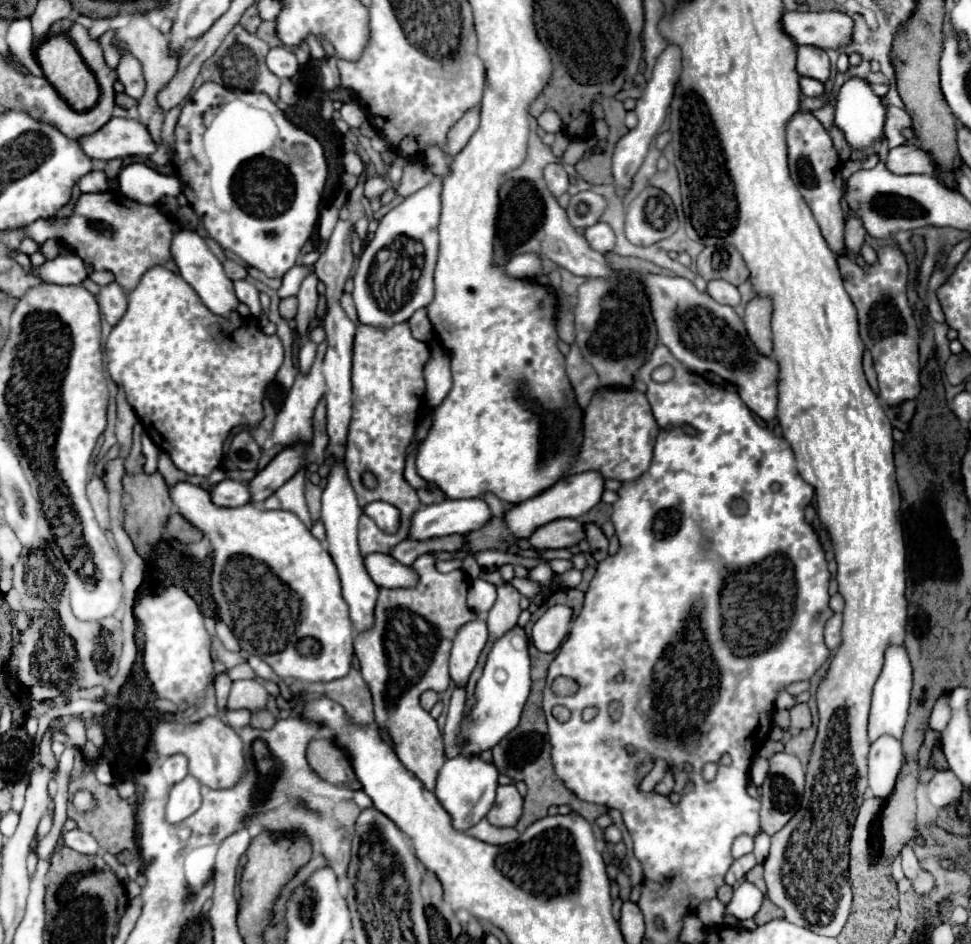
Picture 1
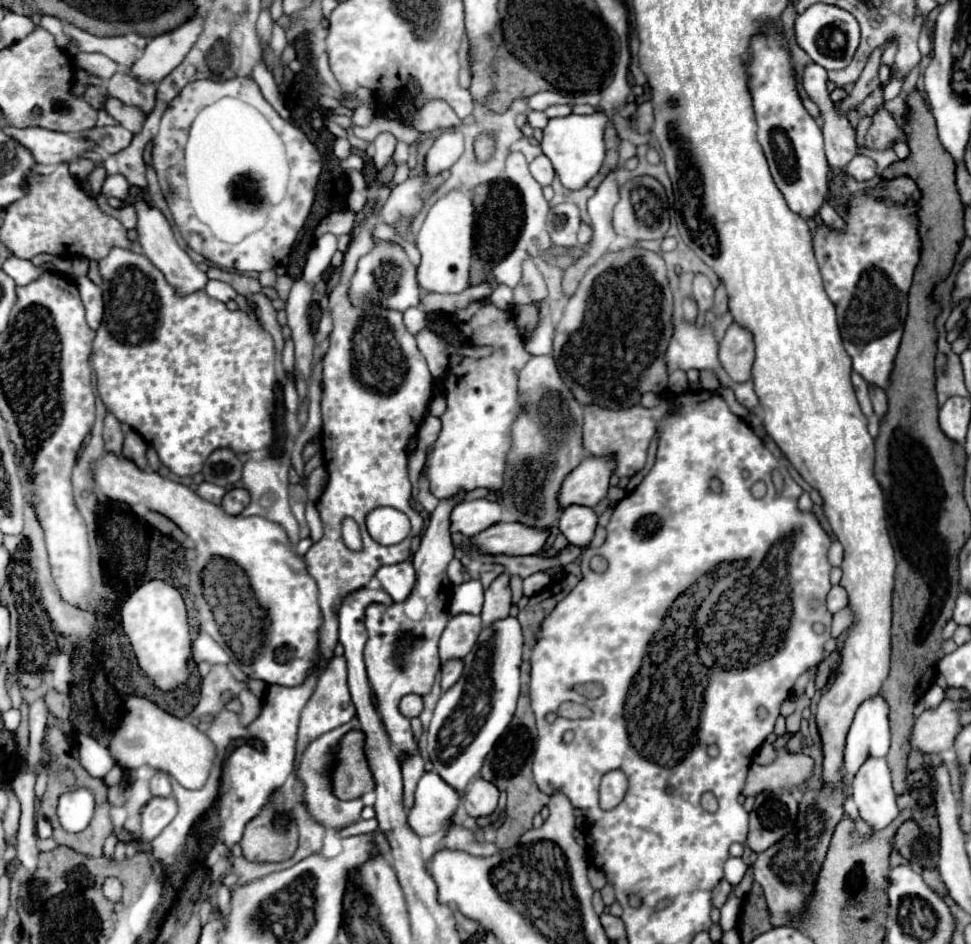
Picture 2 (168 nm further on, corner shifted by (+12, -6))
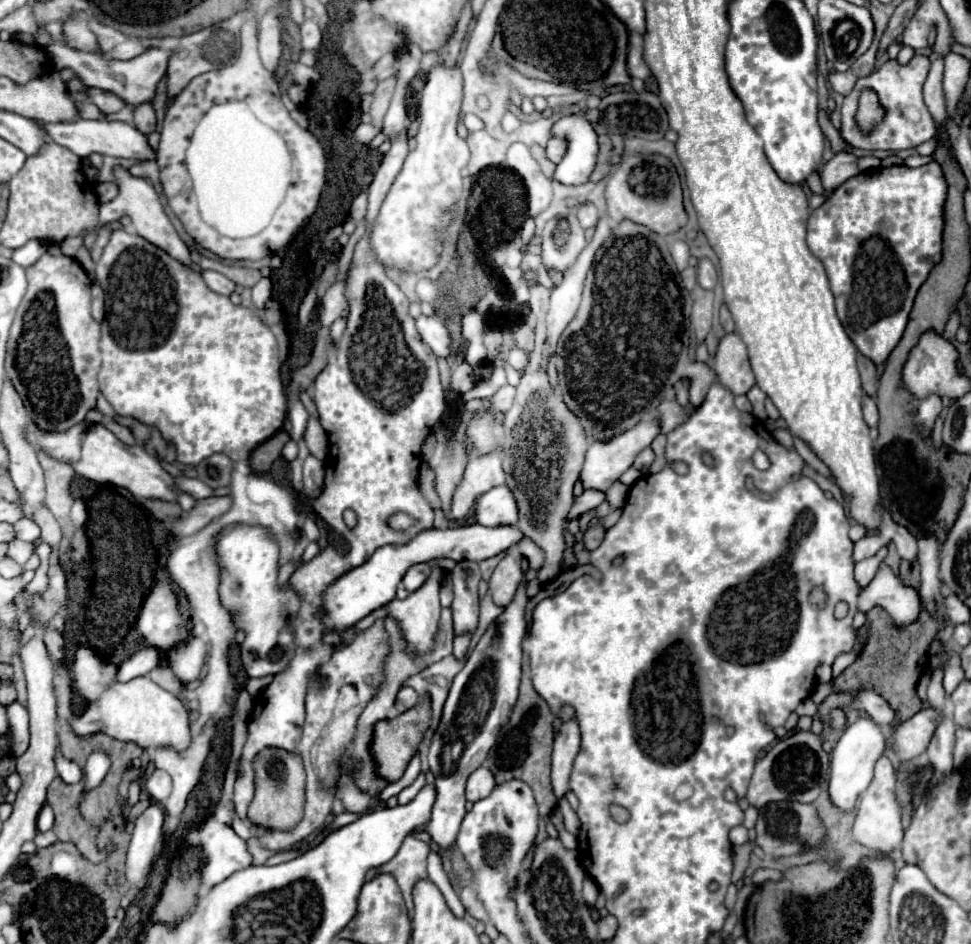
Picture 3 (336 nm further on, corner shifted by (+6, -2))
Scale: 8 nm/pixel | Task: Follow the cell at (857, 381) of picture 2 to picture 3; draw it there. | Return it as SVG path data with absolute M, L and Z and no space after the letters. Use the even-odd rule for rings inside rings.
M865 394L863 396L863 416L865 416L865 422L869 426L877 426L877 420L879 420L879 414L877 414L877 404Z

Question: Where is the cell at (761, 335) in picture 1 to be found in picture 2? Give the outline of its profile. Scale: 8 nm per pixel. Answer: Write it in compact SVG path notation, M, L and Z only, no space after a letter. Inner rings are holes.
M731 324L719 342L719 362L733 382L751 380L751 366L755 360L755 344L749 330Z

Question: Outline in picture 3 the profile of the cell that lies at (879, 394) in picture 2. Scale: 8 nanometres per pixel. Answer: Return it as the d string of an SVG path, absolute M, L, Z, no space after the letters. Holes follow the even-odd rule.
M861 354L857 356L857 366L859 366L859 374L861 374L861 382L863 382L863 390L875 398L877 396L877 368L869 358L863 358Z

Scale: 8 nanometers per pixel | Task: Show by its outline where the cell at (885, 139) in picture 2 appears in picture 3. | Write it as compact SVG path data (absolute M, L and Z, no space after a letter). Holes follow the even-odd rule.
M913 56L907 66L899 66L895 60L889 60L883 64L879 70L871 72L867 78L859 78L855 84L853 92L845 96L843 108L841 108L841 136L845 142L849 142L855 148L863 150L905 150L905 148L915 148L931 138L935 138L935 122L923 104L923 82L929 72L929 58L927 56ZM863 90L873 90L879 96L879 102L885 110L885 116L877 126L869 132L863 132L855 120L857 106L859 106L859 96Z

